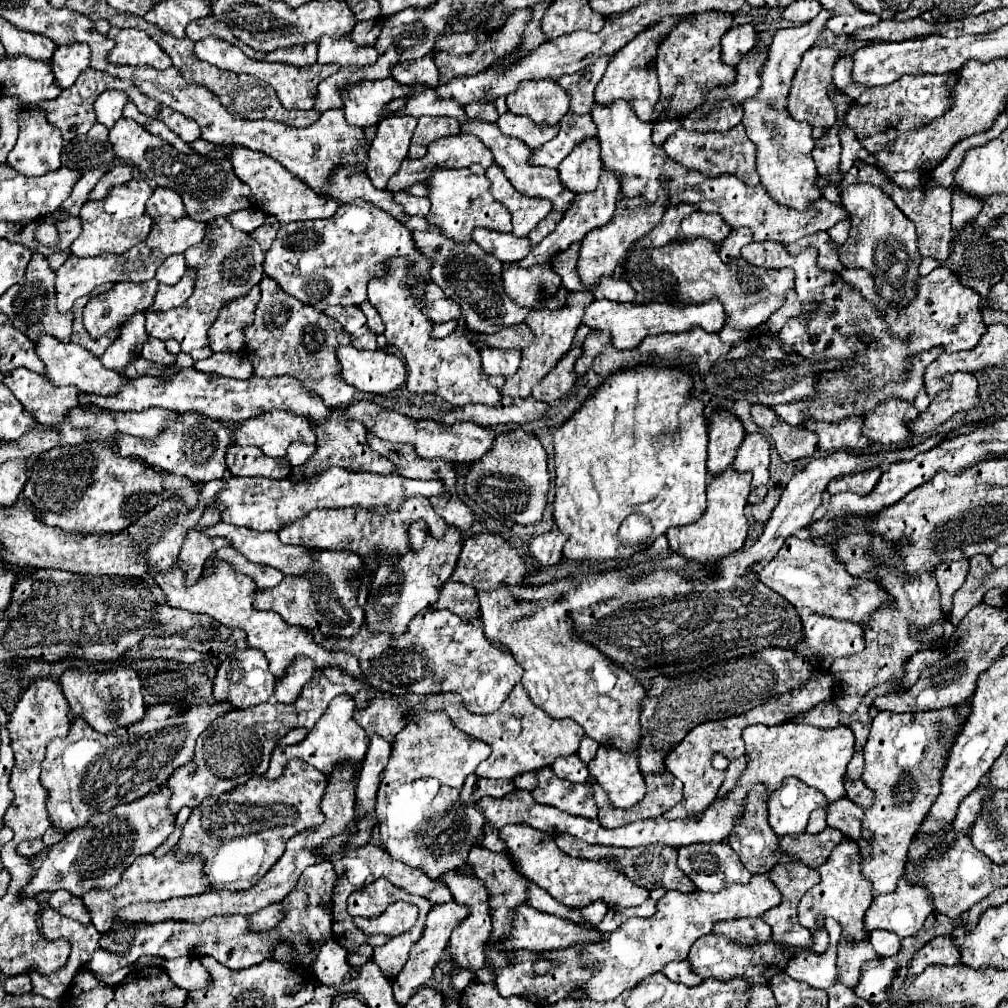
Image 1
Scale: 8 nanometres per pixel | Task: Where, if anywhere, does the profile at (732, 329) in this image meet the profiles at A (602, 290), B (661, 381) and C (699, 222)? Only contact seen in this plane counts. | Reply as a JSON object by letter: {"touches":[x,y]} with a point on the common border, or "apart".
{"A":{"touches":[632,288]},"B":"apart","C":{"touches":[697,239]}}

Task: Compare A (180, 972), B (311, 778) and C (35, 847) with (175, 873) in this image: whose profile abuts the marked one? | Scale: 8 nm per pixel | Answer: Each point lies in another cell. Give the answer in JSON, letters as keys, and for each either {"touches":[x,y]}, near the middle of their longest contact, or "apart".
{"A":"apart","B":{"touches":[205,873]},"C":"apart"}

